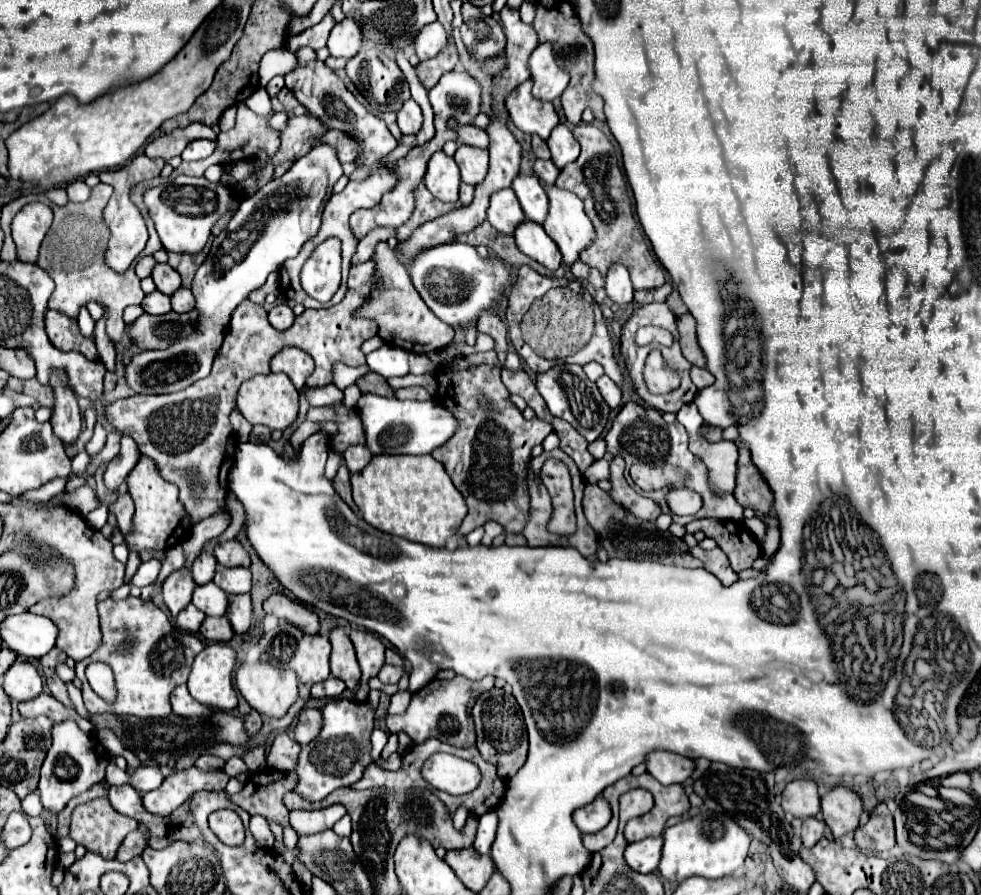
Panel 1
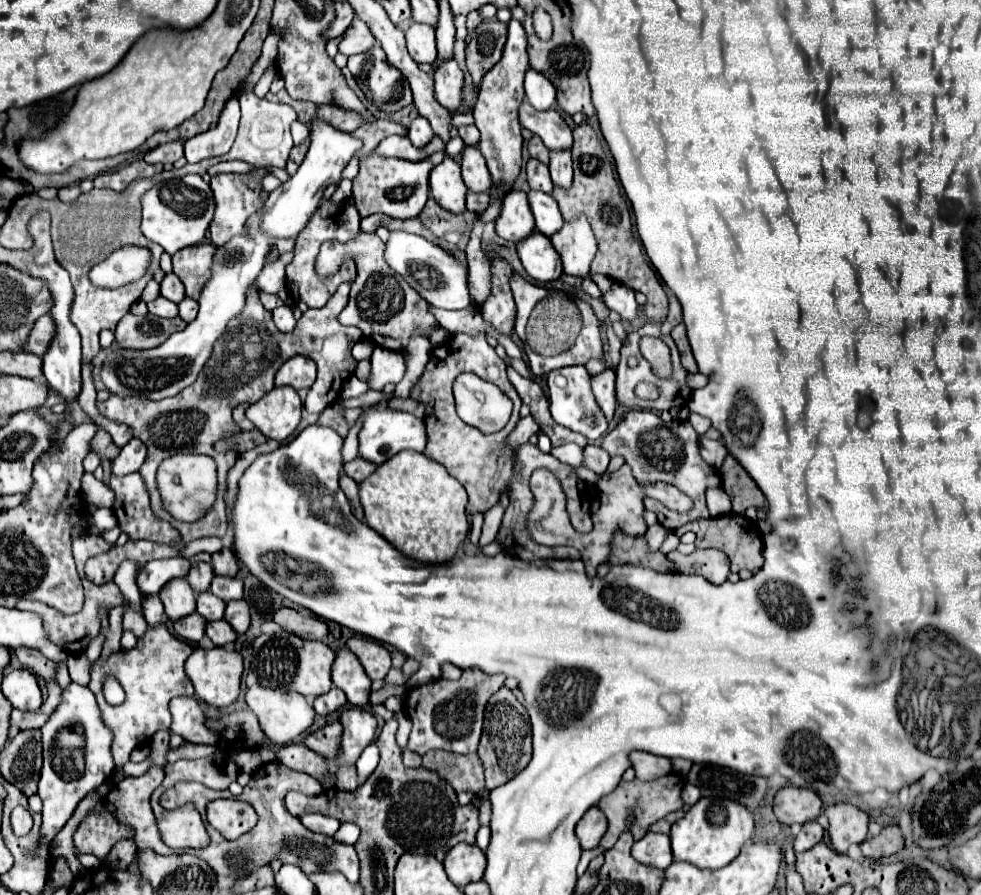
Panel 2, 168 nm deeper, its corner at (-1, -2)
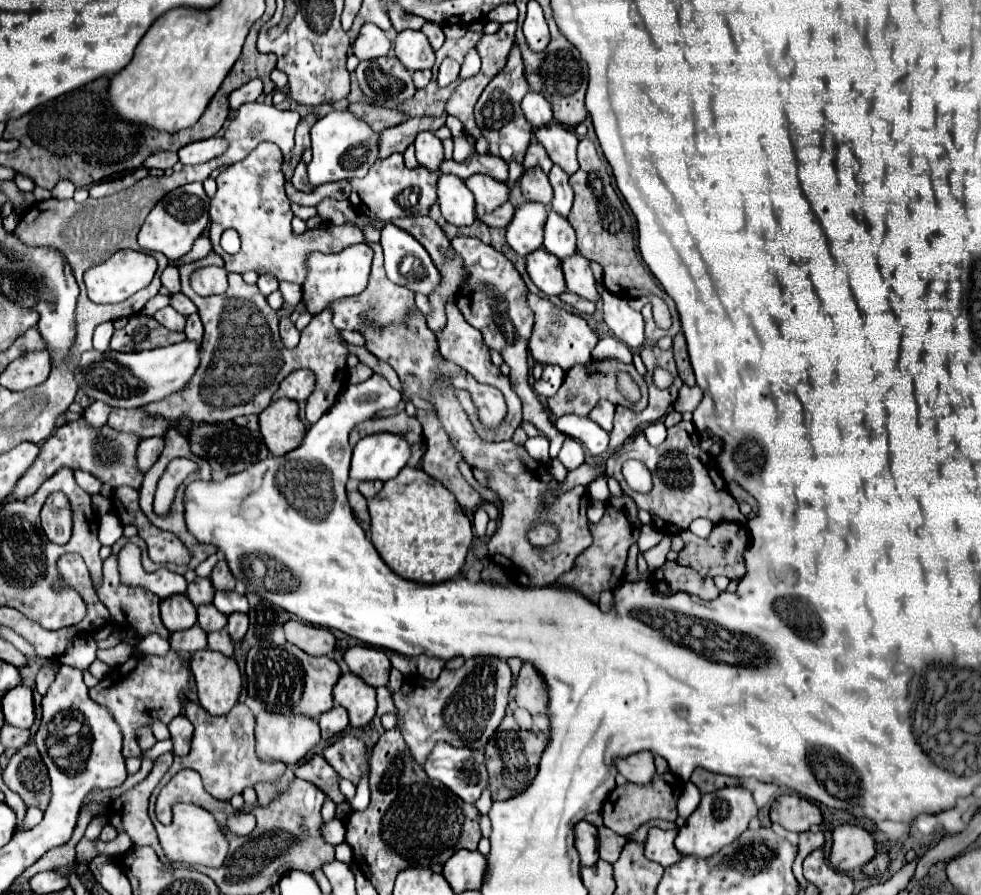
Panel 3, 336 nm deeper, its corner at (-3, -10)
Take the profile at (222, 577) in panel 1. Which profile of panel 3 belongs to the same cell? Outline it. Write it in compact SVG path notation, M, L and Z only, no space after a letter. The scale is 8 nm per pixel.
M217 590L215 592L215 600L213 600L215 608L221 610L223 614L233 614L233 612L249 612L249 604L247 598L235 590Z

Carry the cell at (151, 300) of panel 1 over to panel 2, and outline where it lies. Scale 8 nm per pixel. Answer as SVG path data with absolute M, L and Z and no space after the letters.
M159 296L159 298L153 300L153 302L149 302L147 308L149 308L151 314L161 316L161 318L175 318L175 316L177 316L177 304L173 304L171 300L167 300L167 298L163 298L163 296Z

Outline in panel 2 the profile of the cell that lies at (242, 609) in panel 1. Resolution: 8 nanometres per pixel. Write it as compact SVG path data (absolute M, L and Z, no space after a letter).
M231 600L225 608L225 620L233 626L237 634L243 634L249 628L249 606L245 600Z

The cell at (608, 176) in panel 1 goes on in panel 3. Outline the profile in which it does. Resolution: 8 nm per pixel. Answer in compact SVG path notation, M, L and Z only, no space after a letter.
M589 138L579 140L577 152L579 152L579 170L571 176L571 186L575 190L575 202L567 216L569 224L577 232L577 252L603 266L603 286L609 292L613 292L621 298L641 298L641 296L663 298L671 310L673 326L669 330L657 328L653 322L653 316L651 316L651 304L645 304L645 308L641 310L641 314L645 318L645 338L647 338L647 344L655 344L661 336L673 338L681 330L679 312L675 308L675 302L667 296L667 292L659 286L659 282L653 278L653 274L637 258L633 220L613 188L613 176L607 170L607 164L599 158L599 154Z

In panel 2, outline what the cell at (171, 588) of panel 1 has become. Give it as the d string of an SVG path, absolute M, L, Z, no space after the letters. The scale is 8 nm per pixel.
M173 578L171 582L167 582L167 586L163 586L163 590L159 590L159 598L161 598L161 602L165 606L165 614L171 622L195 612L197 596L185 578L177 578L177 580Z

